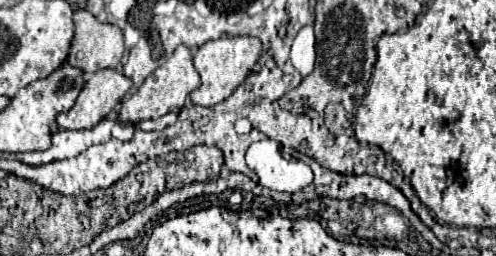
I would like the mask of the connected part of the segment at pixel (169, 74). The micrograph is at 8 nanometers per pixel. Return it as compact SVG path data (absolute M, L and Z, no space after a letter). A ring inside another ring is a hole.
M180 45L172 57L160 65L142 85L140 89L128 97L126 101L122 101L120 105L120 111L118 111L118 119L122 123L138 123L138 121L144 121L144 119L158 119L170 111L180 111L184 107L184 101L186 97L190 95L190 91L194 91L196 87L200 85L200 79L198 79L198 73L192 65L192 55L190 55L190 49Z

